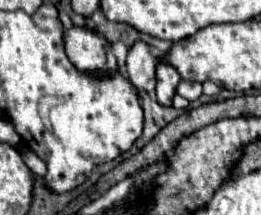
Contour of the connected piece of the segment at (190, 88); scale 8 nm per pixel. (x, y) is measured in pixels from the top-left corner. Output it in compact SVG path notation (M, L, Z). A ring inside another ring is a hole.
M181 81L181 83L179 83L179 87L177 87L177 93L179 93L181 97L189 99L189 101L195 101L195 99L199 99L199 97L201 97L203 89L201 89L201 85L199 85L199 83Z

